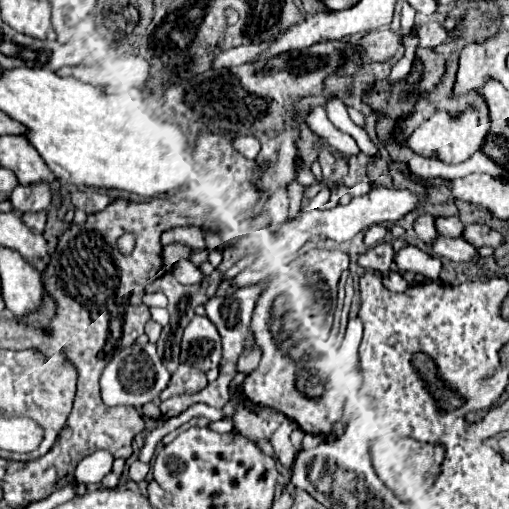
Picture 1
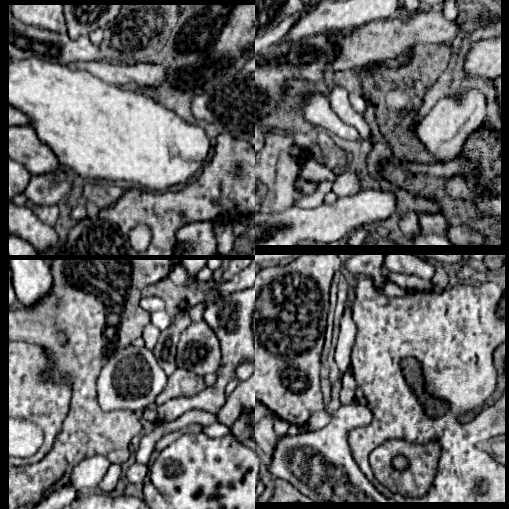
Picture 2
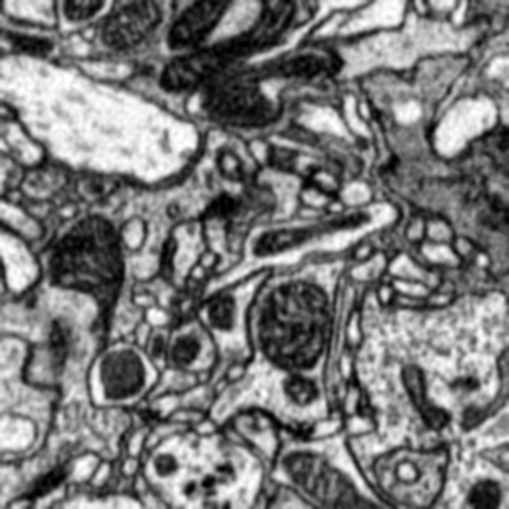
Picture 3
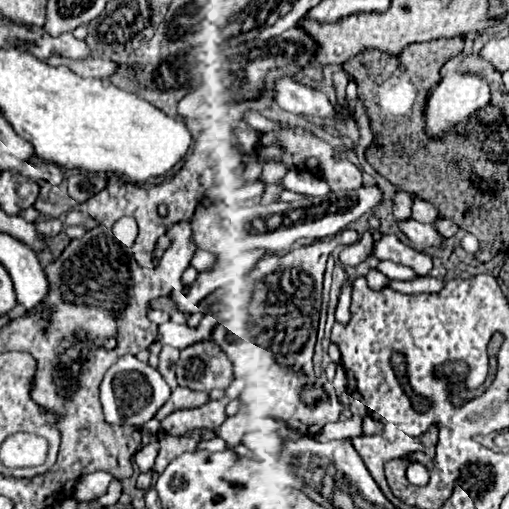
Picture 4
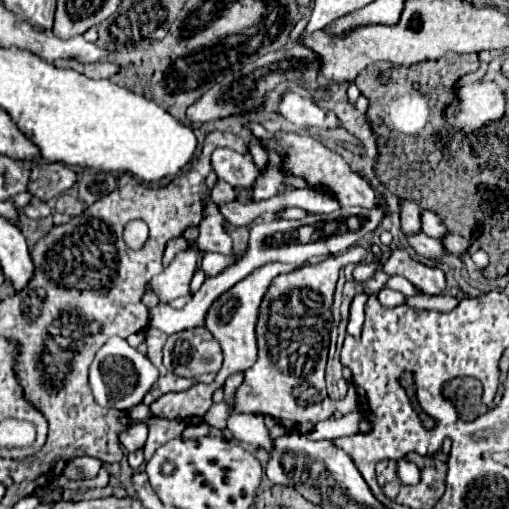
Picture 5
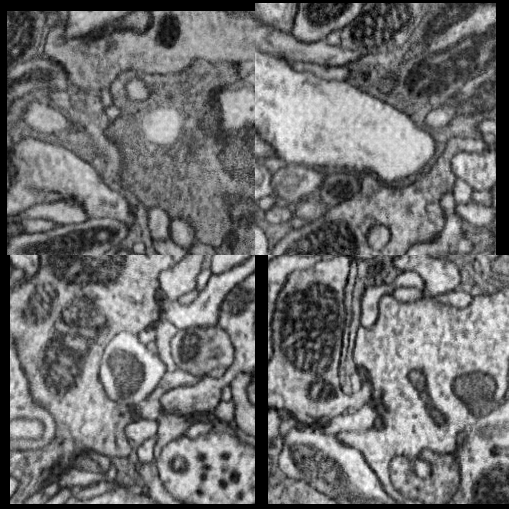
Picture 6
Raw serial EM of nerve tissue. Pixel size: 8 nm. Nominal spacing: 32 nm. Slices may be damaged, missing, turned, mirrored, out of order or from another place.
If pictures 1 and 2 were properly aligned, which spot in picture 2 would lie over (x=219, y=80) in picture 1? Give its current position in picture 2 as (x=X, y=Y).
(x=240, y=86)

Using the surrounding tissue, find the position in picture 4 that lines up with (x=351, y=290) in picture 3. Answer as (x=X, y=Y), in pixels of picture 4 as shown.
(x=340, y=273)

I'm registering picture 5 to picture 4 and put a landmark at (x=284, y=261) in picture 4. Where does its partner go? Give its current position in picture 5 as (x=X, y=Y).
(x=296, y=278)

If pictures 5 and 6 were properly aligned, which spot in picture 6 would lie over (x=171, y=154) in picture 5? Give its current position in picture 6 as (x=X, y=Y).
(x=412, y=156)

